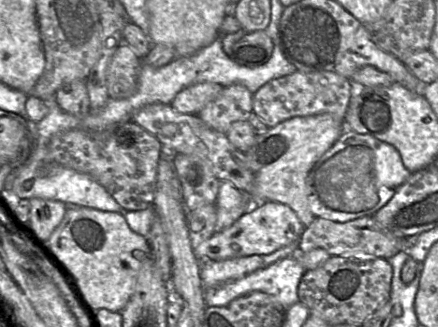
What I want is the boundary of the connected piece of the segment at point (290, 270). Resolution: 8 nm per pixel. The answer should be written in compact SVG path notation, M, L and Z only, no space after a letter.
M294 255L285 257L266 268L258 269L241 279L229 282L213 290L205 290L205 304L207 307L223 307L238 297L254 291L260 291L276 297L282 305L288 308L299 302L298 287L305 272L305 268L299 263Z

